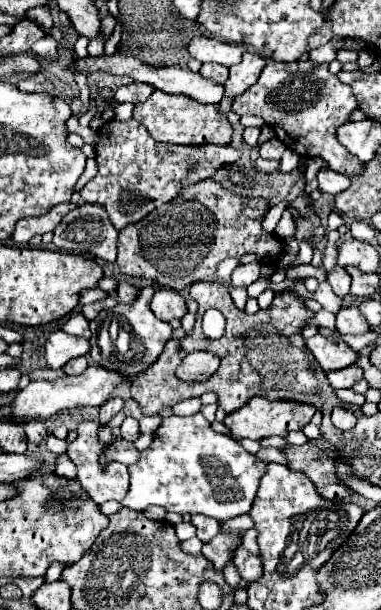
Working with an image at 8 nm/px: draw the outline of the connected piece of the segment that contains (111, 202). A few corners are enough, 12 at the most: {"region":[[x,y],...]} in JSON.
{"region":[[105,122],[81,198],[119,230],[241,158]]}

